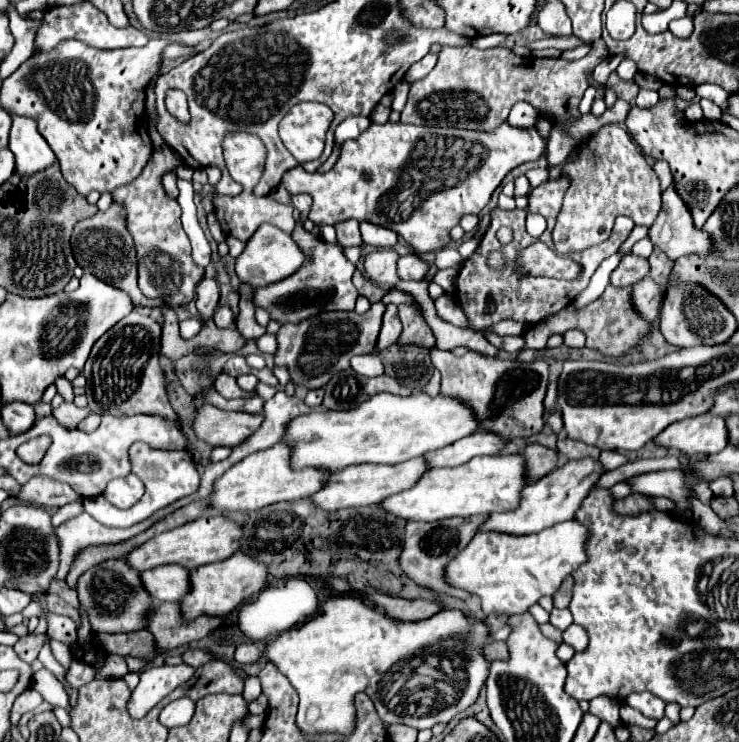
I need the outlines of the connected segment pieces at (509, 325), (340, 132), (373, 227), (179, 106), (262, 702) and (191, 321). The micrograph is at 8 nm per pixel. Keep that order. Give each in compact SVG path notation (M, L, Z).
M503 320L499 324L493 324L489 330L497 332L499 336L523 336L529 330L529 326L515 320Z
M349 116L349 118L345 118L335 130L335 142L343 144L345 140L357 138L363 130L369 128L369 124L371 124L371 120L365 118L365 116Z
M361 222L361 238L365 244L381 246L381 248L391 248L397 244L397 234L393 230L371 222Z
M169 90L165 96L165 106L169 110L169 114L179 120L181 124L191 122L191 114L189 114L189 104L187 104L187 96L181 94L181 90Z
M263 692L259 694L257 700L247 702L247 710L249 710L249 714L265 714L265 712L267 712L267 706L269 706L269 702L267 702L267 696L265 696Z
M187 318L179 326L181 326L181 336L183 338L193 338L195 334L199 334L199 330L201 330L203 324L197 318Z

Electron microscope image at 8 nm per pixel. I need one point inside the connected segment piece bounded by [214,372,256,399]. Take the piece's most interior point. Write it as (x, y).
(226, 386)

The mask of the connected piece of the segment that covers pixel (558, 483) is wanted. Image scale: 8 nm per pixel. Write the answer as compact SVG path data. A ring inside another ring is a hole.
M595 458L567 460L561 468L549 472L535 484L529 484L525 488L525 494L521 496L521 506L515 512L491 514L489 520L485 524L481 524L481 530L505 530L507 534L533 534L533 532L541 532L557 522L571 520L575 516L575 512L579 510L581 502L597 486L603 472L605 472L603 464Z

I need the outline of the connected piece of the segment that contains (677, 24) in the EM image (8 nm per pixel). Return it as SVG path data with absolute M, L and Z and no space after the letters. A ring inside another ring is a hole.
M691 16L673 20L673 22L669 24L669 30L671 30L675 36L689 36L689 34L691 34L691 28L693 28L693 20L691 20Z

